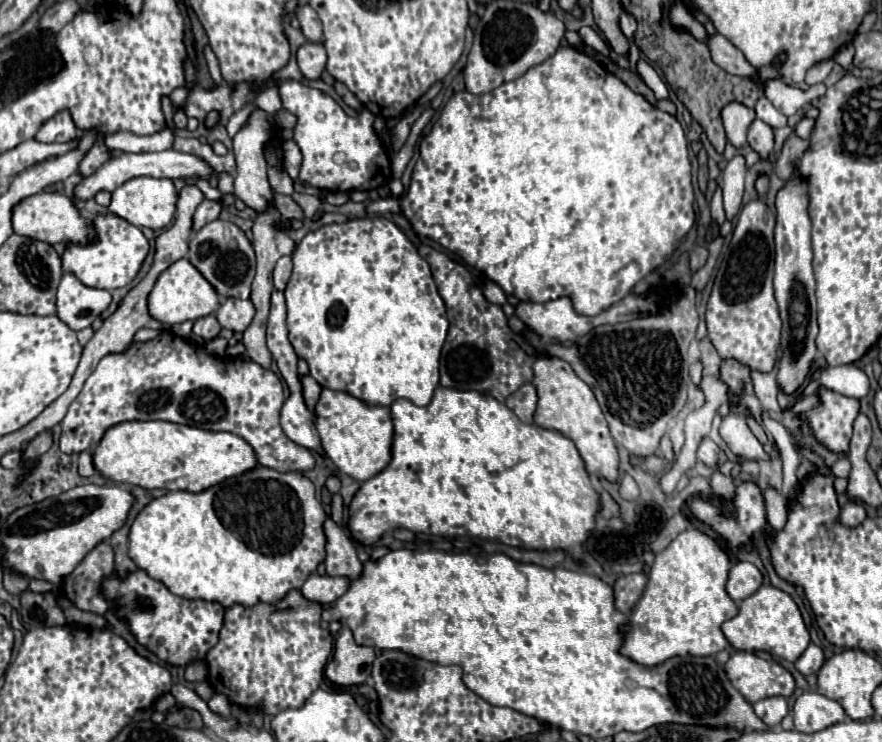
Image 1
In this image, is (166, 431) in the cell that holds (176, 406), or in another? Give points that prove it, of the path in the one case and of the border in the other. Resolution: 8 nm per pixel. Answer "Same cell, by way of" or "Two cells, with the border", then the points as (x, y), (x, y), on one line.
Two cells, with the border (92, 449), (97, 447), (101, 438), (111, 426), (133, 420), (162, 420), (213, 432), (232, 432), (237, 434), (237, 436), (241, 436), (248, 443)

